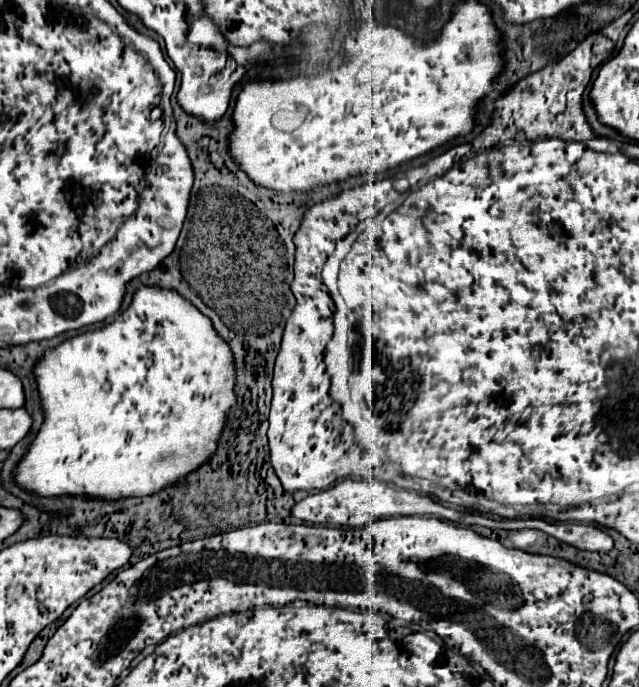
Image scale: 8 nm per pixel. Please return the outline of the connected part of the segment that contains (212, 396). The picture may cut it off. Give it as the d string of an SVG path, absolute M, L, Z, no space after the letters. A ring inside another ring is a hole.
M141 286L137 288L131 306L121 312L111 324L87 330L83 334L77 334L73 338L67 338L57 348L45 350L43 358L37 360L33 366L39 398L41 398L41 410L43 410L43 424L31 442L29 450L23 454L23 458L17 462L13 480L15 484L35 496L41 498L57 498L57 496L81 496L85 500L123 500L123 498L143 498L163 492L167 486L183 484L195 468L207 464L207 460L213 456L213 452L219 446L227 412L237 404L235 396L235 360L231 346L215 334L215 328L211 326L211 320L203 316L189 300L183 300L179 292L159 286Z

